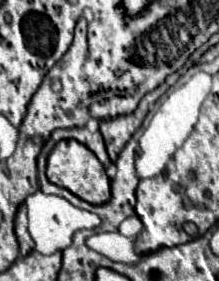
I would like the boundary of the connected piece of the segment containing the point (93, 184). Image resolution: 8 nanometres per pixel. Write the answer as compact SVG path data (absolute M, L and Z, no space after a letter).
M60 141L54 151L48 157L48 169L46 175L50 183L68 189L76 197L92 203L92 205L102 205L110 199L110 179L106 175L104 165L86 149L86 145L78 145L78 141Z

